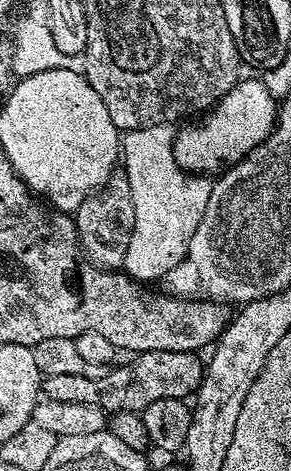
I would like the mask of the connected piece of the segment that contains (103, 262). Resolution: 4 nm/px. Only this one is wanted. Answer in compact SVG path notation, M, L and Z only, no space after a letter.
M112 175L107 185L82 202L74 212L74 221L76 231L79 232L81 249L91 264L105 270L123 269L135 222L134 204L127 175Z

